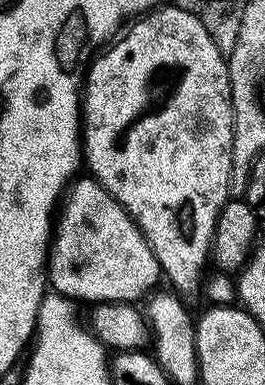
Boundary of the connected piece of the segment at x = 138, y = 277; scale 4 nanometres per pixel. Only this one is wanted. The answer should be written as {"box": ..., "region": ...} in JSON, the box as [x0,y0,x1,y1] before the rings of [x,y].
{"box":[48,176,162,303],"region":[[[79,176],[69,186],[56,217],[52,244],[48,249],[49,288],[61,297],[69,297],[75,303],[81,303],[81,301],[90,301],[89,303],[141,302],[155,288],[153,285],[160,281],[162,268],[158,266],[156,255],[148,247],[144,235],[138,230],[138,225],[134,222],[134,218],[126,212],[126,208],[100,182],[95,181],[93,176],[85,176]]]}

